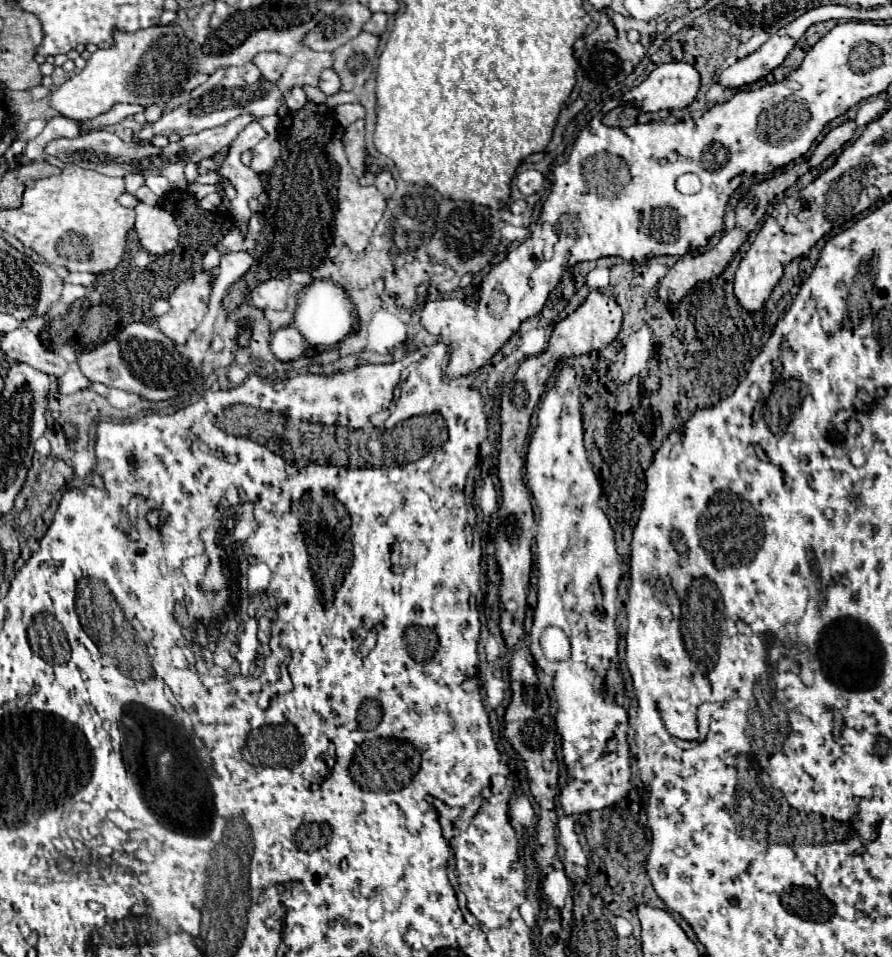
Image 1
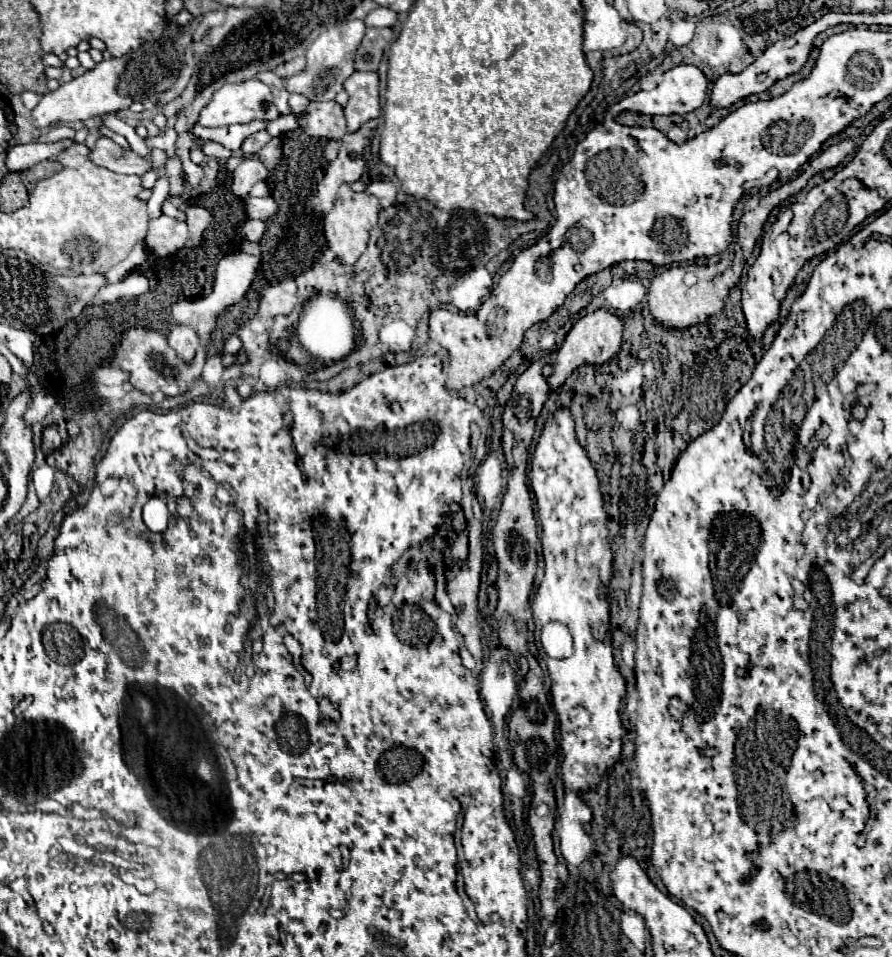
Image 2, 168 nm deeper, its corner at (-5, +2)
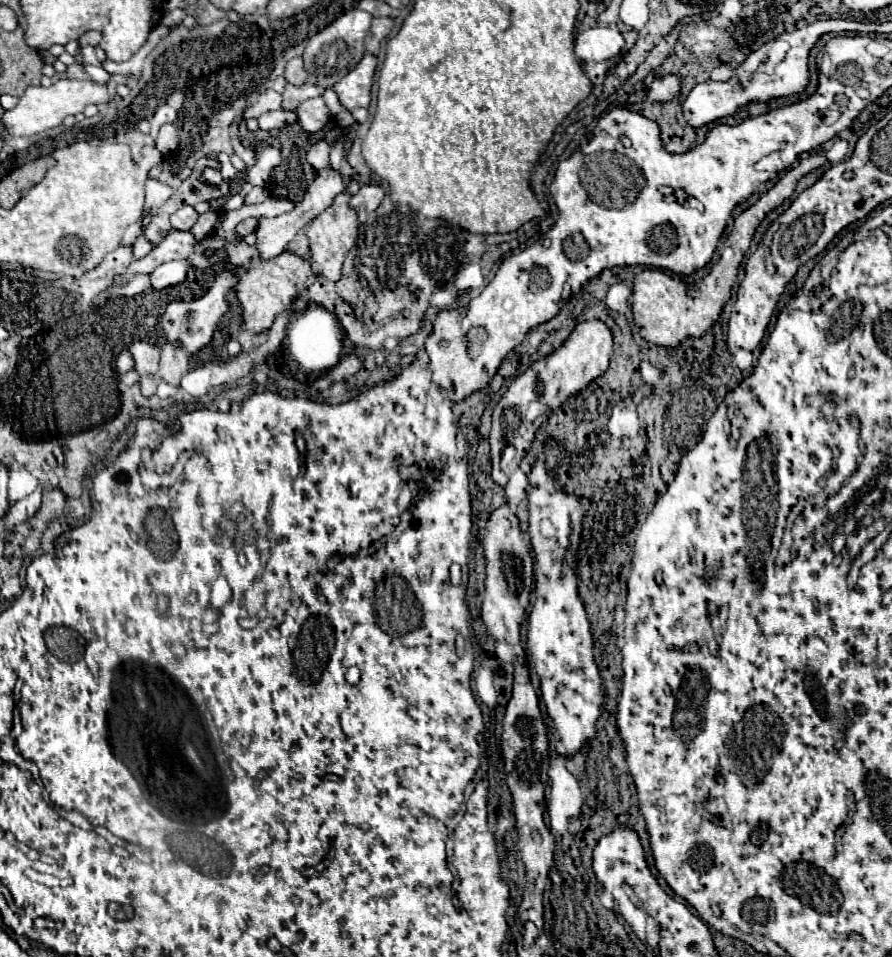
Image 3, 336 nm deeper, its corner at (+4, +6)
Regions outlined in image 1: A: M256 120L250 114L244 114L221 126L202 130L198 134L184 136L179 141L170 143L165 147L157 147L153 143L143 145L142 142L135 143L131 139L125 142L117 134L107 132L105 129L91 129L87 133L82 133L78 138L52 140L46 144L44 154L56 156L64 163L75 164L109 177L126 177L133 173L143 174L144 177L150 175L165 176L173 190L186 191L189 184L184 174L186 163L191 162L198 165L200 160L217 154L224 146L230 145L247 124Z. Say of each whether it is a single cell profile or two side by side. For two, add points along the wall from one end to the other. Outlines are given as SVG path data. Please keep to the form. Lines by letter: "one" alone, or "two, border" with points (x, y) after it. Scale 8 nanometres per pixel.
A: one

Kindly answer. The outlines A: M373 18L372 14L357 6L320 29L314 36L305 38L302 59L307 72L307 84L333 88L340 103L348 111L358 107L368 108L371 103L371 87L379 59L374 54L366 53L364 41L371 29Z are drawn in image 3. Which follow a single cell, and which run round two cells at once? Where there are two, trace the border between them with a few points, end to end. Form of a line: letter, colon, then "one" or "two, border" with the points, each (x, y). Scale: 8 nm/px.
A: two, border (366, 53), (356, 66), (333, 87)

